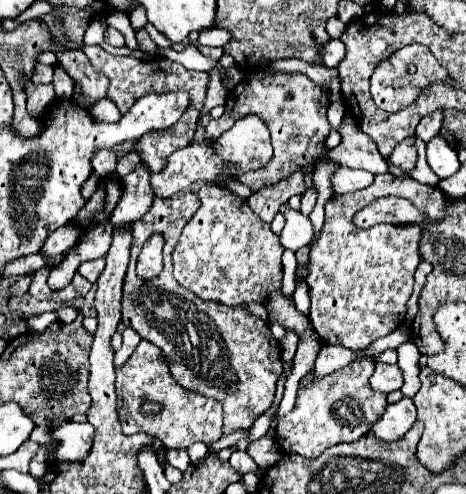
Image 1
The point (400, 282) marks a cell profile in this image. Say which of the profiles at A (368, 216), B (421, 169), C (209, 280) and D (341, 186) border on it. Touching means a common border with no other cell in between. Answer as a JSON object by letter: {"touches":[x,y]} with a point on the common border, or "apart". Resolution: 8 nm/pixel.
{"A":{"touches":[390,223]},"B":{"touches":[412,179]},"C":{"touches":[310,321]},"D":{"touches":[357,189]}}

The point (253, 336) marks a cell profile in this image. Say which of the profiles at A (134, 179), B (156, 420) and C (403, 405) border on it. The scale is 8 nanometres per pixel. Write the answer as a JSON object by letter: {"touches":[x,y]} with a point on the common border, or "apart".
{"A":{"touches":[143,215]},"B":{"touches":[185,387]},"C":"apart"}

